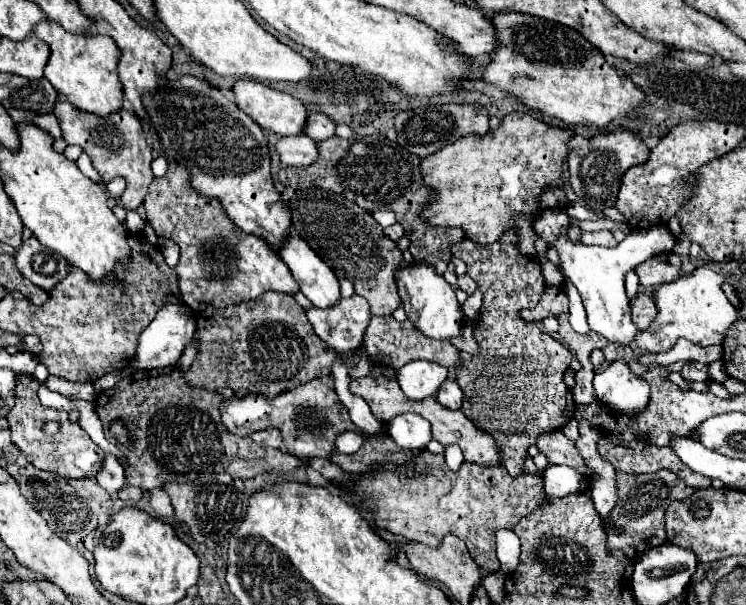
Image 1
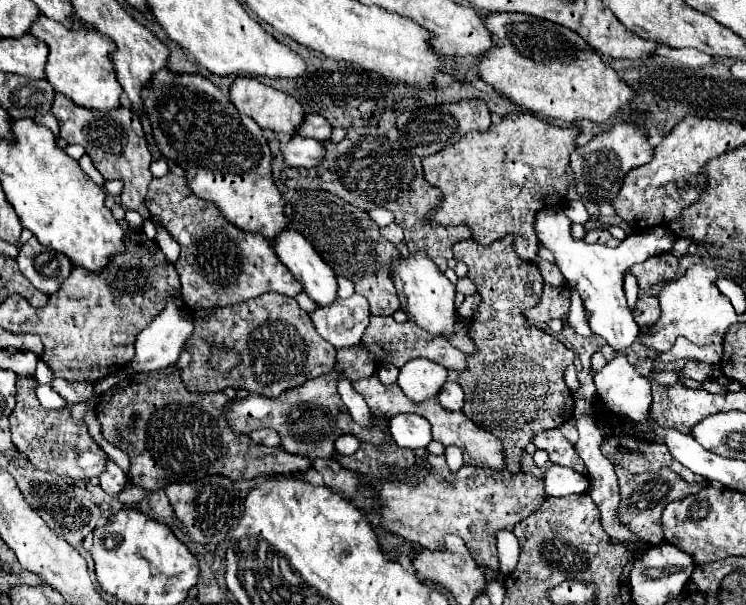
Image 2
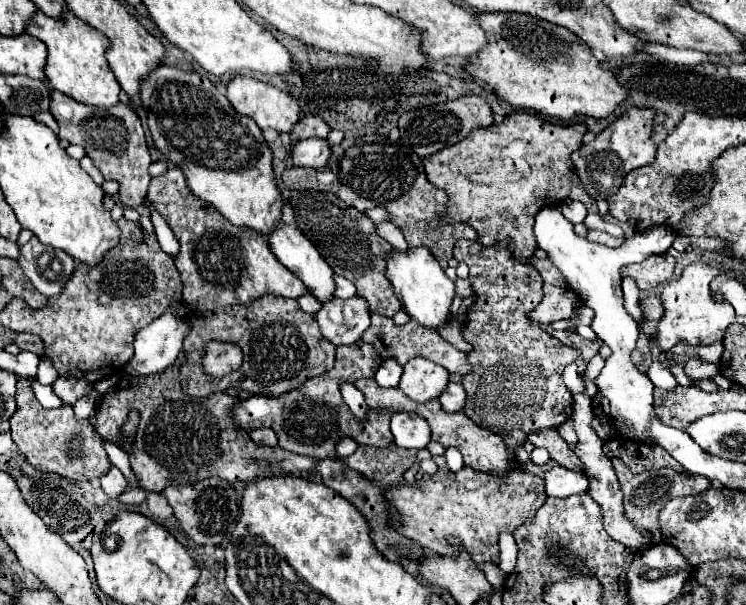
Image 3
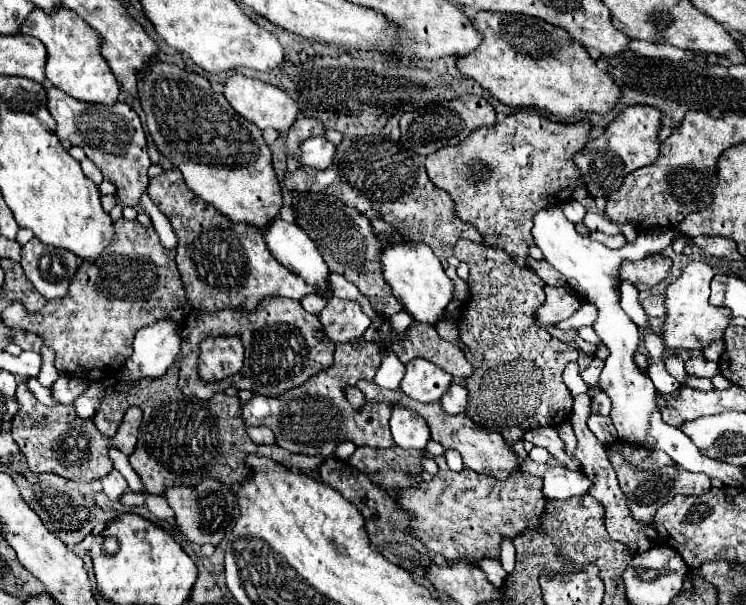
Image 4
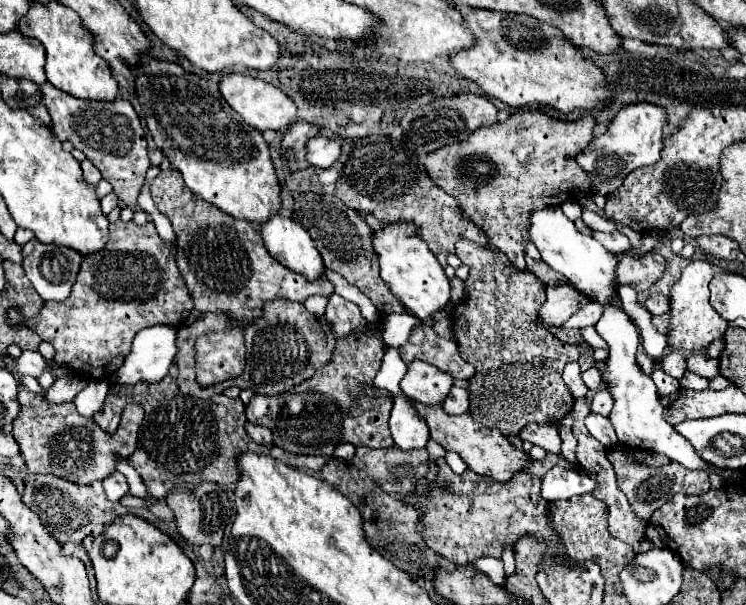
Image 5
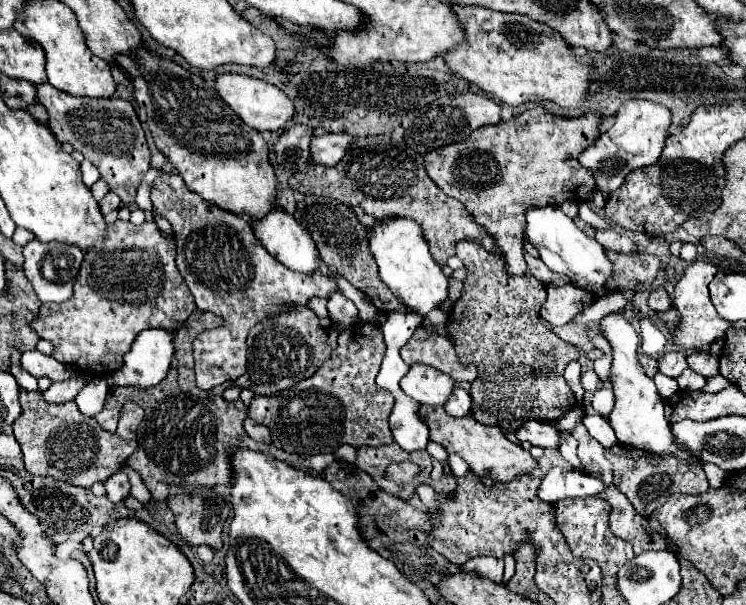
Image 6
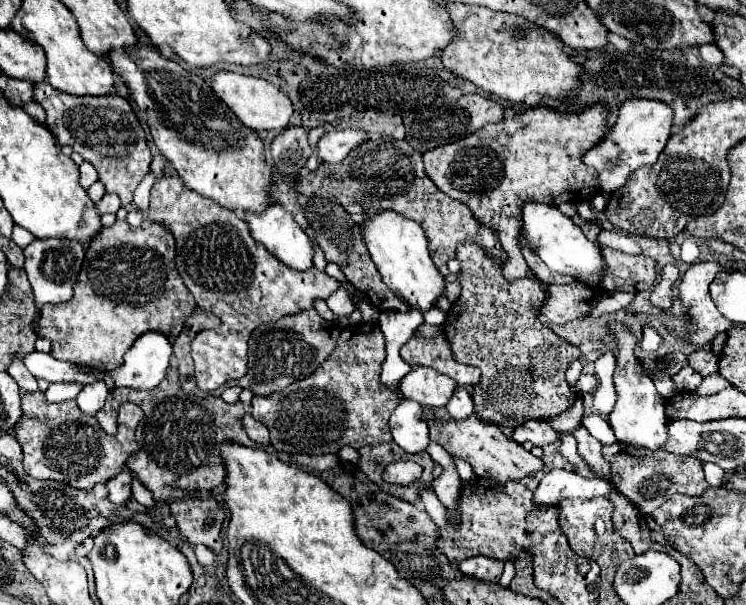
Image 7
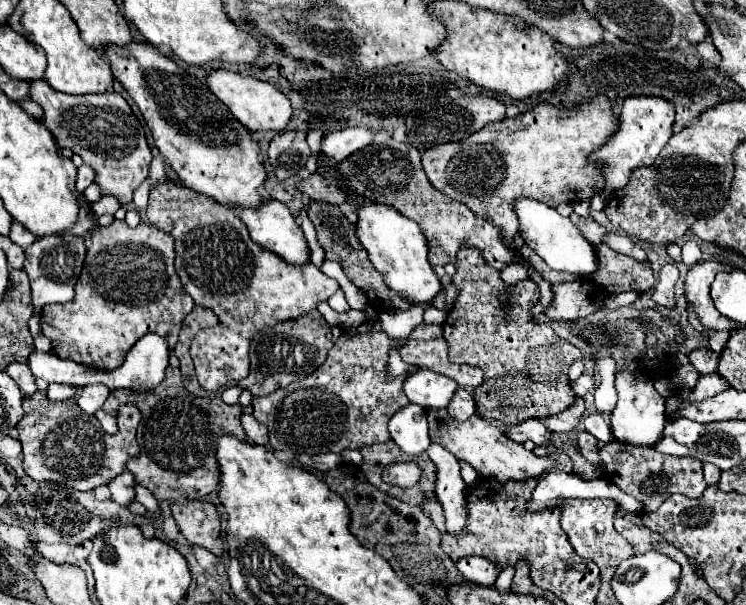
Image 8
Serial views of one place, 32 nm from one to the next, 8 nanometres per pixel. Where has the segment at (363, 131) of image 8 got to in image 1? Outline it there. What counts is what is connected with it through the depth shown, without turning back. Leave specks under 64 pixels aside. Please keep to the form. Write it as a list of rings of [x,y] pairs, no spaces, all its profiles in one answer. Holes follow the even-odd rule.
[[[302,134],[292,138],[280,138],[276,144],[276,150],[284,166],[310,166],[318,158],[316,142]]]

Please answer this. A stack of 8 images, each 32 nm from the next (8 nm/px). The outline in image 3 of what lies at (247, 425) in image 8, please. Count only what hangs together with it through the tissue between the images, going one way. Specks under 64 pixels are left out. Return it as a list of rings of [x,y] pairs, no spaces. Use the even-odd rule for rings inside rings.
[[[256,428],[250,432],[250,438],[256,442],[256,444],[266,444],[266,446],[278,446],[278,438],[272,430],[268,428]]]

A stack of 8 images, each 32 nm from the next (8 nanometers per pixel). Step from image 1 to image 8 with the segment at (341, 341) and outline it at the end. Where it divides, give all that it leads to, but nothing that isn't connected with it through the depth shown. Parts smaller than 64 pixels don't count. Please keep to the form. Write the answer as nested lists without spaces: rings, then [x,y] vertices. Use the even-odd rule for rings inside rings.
[[[338,290],[334,296],[330,296],[328,304],[330,304],[336,312],[346,312],[346,310],[350,310],[350,306],[348,306],[348,302],[346,302],[346,298],[344,298],[344,292],[342,292],[342,290]]]

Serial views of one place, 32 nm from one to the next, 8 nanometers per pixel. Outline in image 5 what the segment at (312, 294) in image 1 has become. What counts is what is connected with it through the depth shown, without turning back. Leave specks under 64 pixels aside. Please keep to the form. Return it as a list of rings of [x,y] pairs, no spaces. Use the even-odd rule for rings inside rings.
[[[276,212],[266,222],[258,224],[258,232],[266,250],[280,264],[308,280],[324,276],[324,262],[320,260],[316,242],[296,220]]]

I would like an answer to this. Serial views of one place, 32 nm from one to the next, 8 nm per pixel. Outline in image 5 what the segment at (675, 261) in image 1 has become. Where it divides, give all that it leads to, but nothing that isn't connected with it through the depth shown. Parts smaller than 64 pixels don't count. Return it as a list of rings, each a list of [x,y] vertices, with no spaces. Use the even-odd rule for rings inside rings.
[[[622,254],[616,264],[616,286],[632,286],[636,292],[648,290],[666,270],[666,260],[660,254],[626,256]]]

